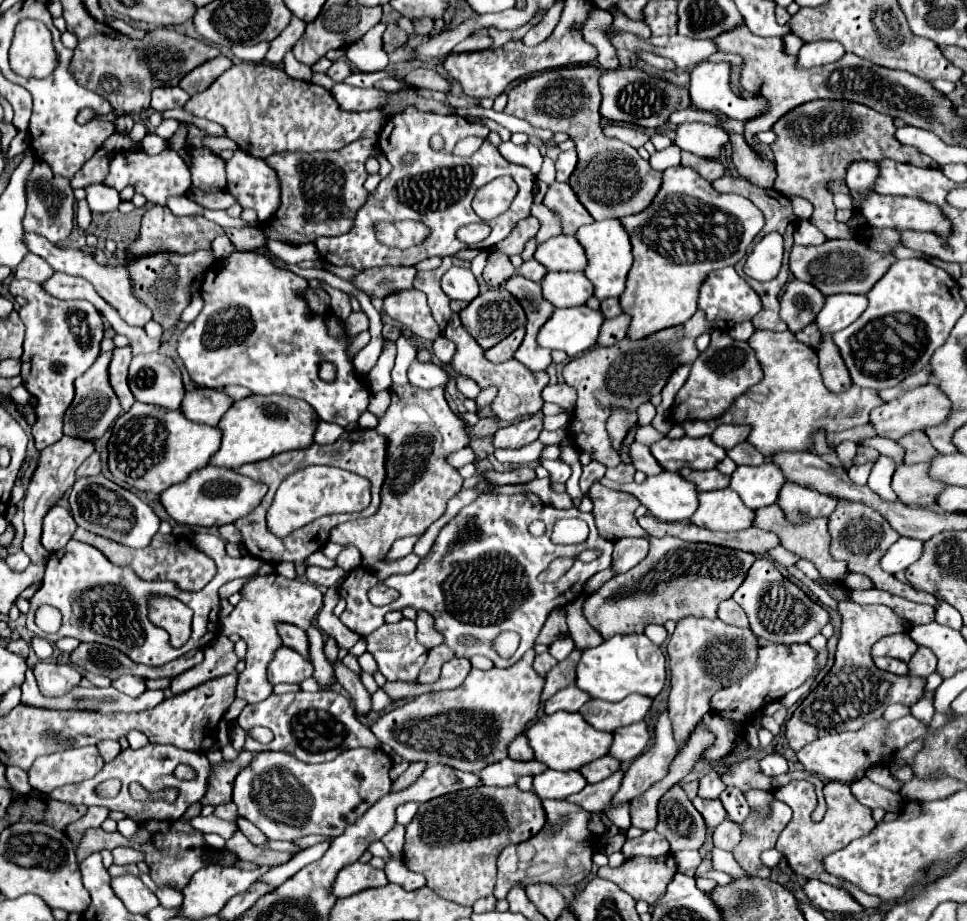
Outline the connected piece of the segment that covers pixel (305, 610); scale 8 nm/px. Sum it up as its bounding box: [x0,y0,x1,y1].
[220,574,323,704]

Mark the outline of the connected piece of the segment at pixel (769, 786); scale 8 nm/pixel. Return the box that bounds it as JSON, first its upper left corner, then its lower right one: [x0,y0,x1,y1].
[722,756,826,822]

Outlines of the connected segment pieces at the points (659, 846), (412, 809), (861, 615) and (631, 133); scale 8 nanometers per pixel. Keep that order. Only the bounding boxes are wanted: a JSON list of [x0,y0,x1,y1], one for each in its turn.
[[622,830,670,858],[396,802,418,826],[786,602,926,752],[604,122,648,148]]

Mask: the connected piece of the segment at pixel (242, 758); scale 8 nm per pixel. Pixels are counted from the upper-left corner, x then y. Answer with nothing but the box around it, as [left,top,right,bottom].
[200,752,254,806]

